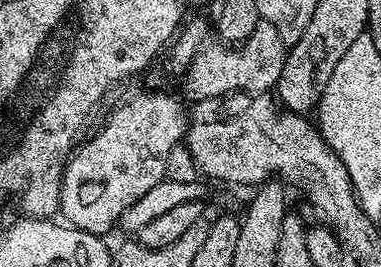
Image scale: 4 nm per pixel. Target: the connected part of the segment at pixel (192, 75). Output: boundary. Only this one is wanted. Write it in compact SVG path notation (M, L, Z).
M259 19L256 30L252 30L243 44L227 46L221 42L213 43L199 47L185 69L187 101L211 100L213 96L228 96L231 92L266 94L277 89L288 46L267 20Z

